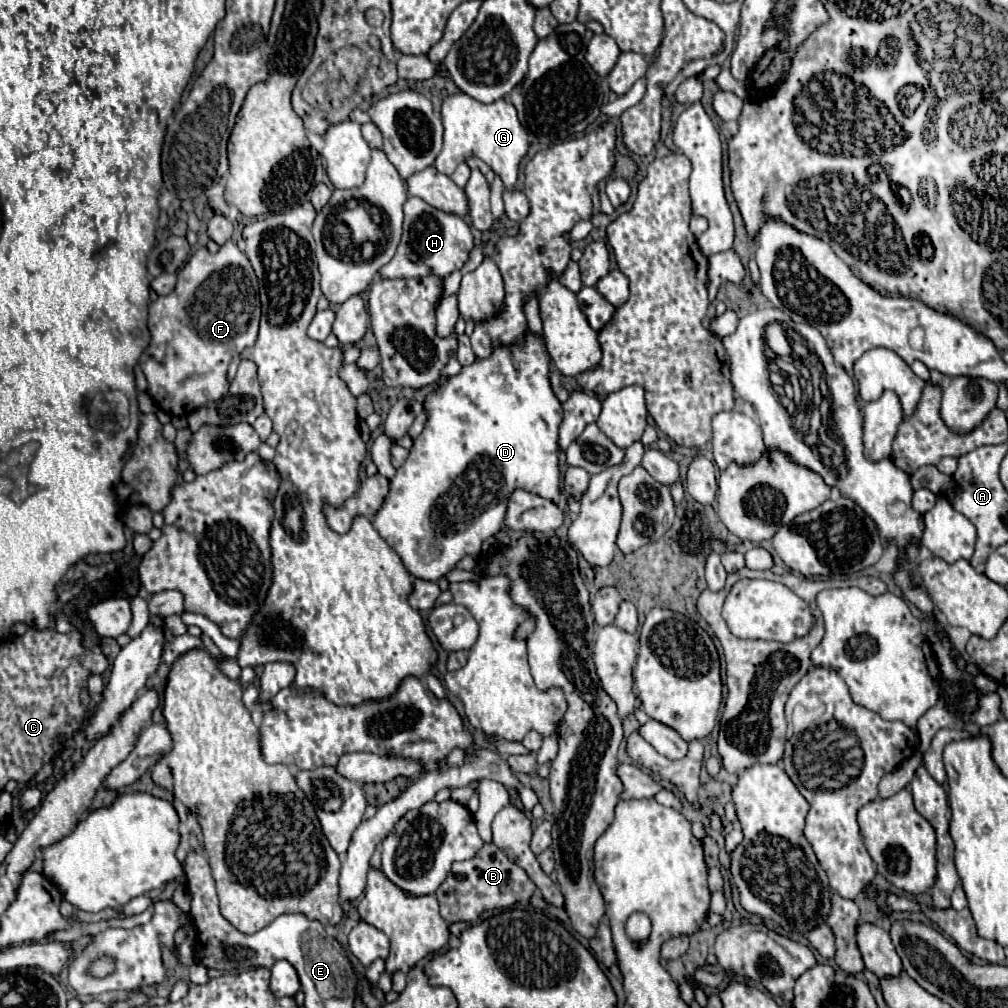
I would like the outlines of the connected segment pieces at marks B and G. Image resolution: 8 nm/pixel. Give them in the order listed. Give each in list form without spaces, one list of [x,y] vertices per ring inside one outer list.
[[[484,844],[480,848],[480,856],[464,862],[452,864],[448,878],[436,890],[436,898],[440,902],[440,914],[448,924],[452,922],[476,922],[482,912],[496,908],[510,908],[514,904],[528,904],[534,896],[536,886],[528,880],[528,874],[522,868],[516,868],[496,848],[494,844]]]
[[[454,94],[442,102],[442,124],[444,126],[443,148],[435,160],[436,169],[450,176],[461,162],[470,156],[484,160],[504,182],[508,190],[514,190],[520,162],[528,154],[530,142],[528,132],[518,120],[516,108],[508,100],[496,100],[492,104],[482,104],[468,94]]]

